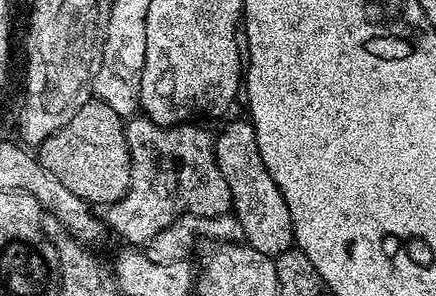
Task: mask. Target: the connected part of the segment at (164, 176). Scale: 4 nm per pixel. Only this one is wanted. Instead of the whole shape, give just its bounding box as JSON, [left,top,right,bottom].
[107,114,232,246]

